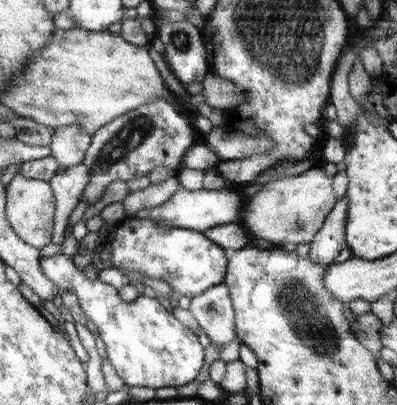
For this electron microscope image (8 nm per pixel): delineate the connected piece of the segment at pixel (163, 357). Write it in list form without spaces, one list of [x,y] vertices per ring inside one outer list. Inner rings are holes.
[[[56,254],[52,257],[43,257],[40,261],[42,273],[53,281],[61,290],[70,290],[76,294],[82,312],[92,320],[99,332],[99,339],[106,347],[106,359],[120,379],[124,380],[127,387],[147,387],[160,389],[162,387],[186,386],[193,382],[204,365],[205,348],[199,343],[197,336],[190,329],[182,325],[173,313],[168,313],[157,299],[140,296],[134,301],[124,301],[118,291],[110,284],[96,279],[89,279],[84,272],[74,266],[73,258],[66,254]]]

